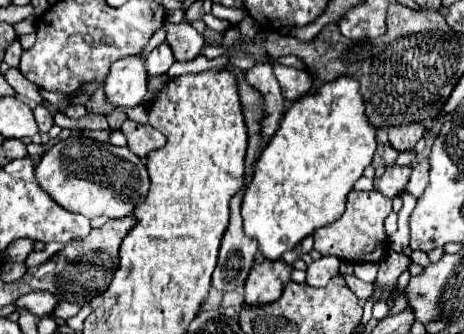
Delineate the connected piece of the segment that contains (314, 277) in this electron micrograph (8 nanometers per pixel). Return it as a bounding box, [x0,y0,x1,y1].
[307,257,341,287]

